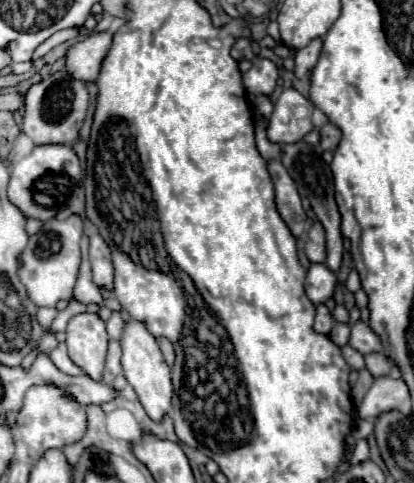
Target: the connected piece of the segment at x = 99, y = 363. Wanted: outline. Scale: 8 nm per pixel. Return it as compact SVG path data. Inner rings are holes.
M77 314L67 322L67 350L71 360L93 380L101 380L107 350L107 330L99 314Z

